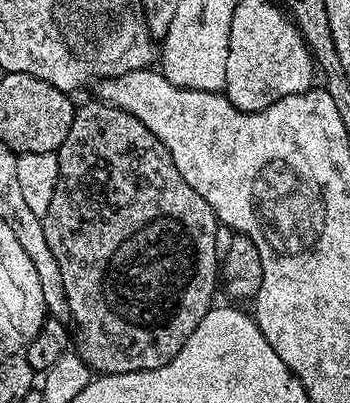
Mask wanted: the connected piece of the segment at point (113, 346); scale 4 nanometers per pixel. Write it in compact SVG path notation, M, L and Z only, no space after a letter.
M94 101L76 106L73 125L69 125L69 137L59 146L59 176L57 189L53 192L53 201L49 201L49 209L41 216L45 229L45 241L49 241L49 249L53 249L53 257L57 257L57 265L61 265L61 275L65 281L67 293L67 309L70 318L79 322L83 336L78 336L77 351L91 368L92 372L104 375L120 375L126 371L148 371L161 369L161 365L169 365L173 357L177 357L185 341L194 335L197 325L201 325L201 317L211 310L215 295L215 282L221 279L221 248L217 241L217 233L221 224L216 219L209 201L181 177L177 165L173 165L173 157L169 149L156 137L149 128L141 125L133 113L125 113L102 101Z

